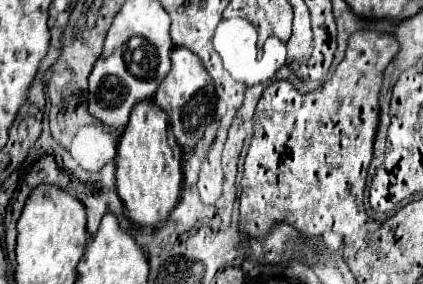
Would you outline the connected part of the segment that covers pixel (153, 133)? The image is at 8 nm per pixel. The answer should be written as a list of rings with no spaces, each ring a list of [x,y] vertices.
[[[151,100],[137,102],[117,146],[117,194],[137,226],[159,226],[175,208],[181,192],[181,148],[171,132],[169,116]]]

